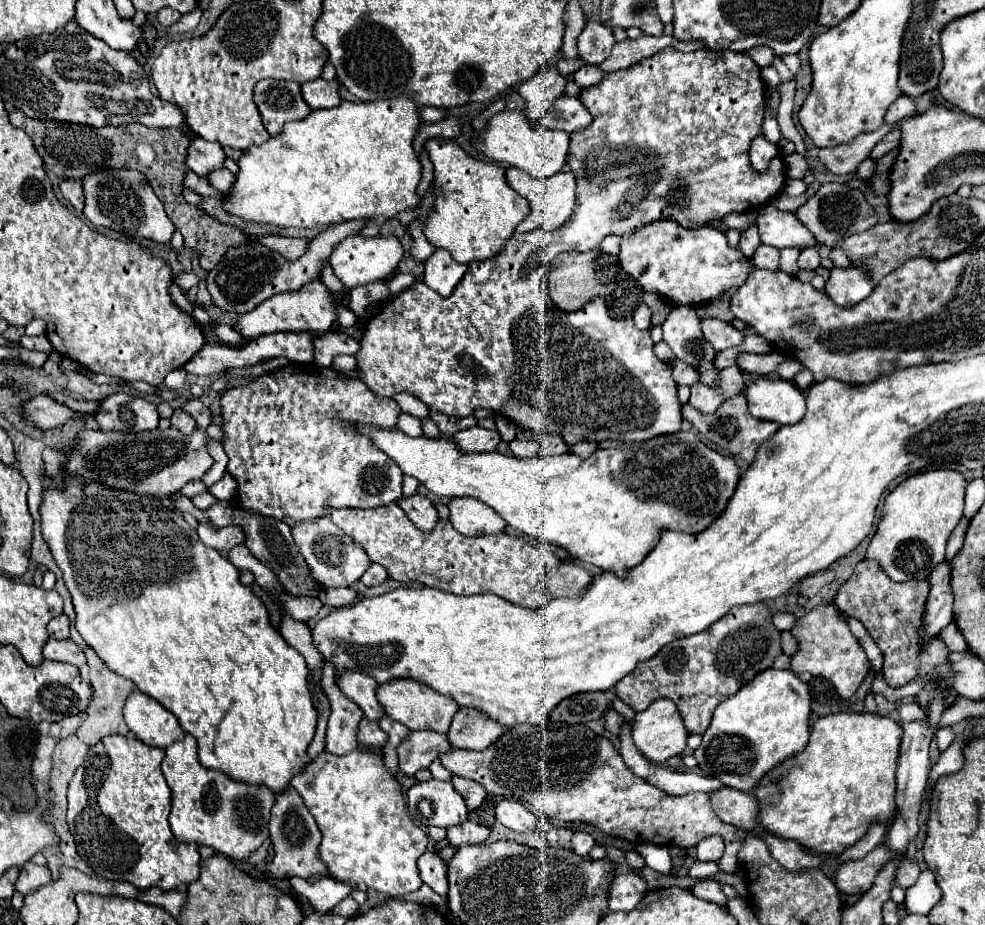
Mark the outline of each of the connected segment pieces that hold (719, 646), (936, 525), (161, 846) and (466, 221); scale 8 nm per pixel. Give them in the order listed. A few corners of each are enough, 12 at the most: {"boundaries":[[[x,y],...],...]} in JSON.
{"boundaries":[[[763,602],[663,646],[617,682],[669,698],[689,734],[783,654]],[[957,470],[903,480],[865,560],[927,580],[963,516]],[[107,736],[67,792],[77,854],[135,888],[199,878],[163,748]],[[431,138],[427,240],[459,264],[497,256],[529,202],[501,166]]]}

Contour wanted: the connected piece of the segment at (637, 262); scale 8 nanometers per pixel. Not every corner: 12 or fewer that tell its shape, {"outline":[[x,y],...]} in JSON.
{"outline":[[655,220],[619,236],[645,292],[701,306],[739,288],[751,260],[711,226]]}

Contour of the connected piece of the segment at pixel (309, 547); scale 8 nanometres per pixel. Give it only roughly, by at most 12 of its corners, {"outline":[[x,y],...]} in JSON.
{"outline":[[329,518],[303,520],[293,540],[321,588],[357,582],[371,560]]}

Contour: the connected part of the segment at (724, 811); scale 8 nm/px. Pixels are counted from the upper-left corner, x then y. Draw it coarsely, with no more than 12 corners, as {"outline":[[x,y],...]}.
{"outline":[[735,788],[711,794],[715,814],[735,828],[759,826],[759,804]]}

